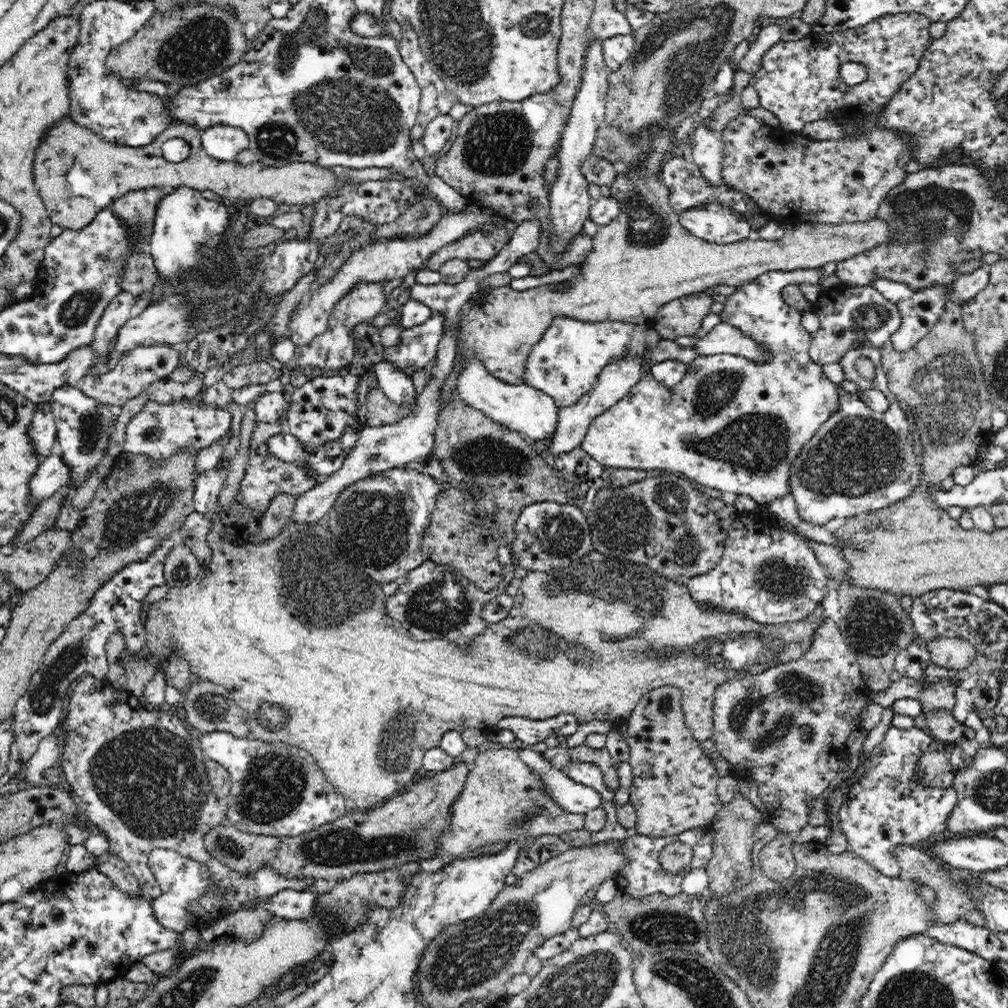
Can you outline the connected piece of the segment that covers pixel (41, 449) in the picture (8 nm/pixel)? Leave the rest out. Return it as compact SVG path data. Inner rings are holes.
M49 401L38 404L32 422L33 426L29 429L29 434L38 447L38 453L44 457L53 454L57 448L57 427L54 415L51 414Z

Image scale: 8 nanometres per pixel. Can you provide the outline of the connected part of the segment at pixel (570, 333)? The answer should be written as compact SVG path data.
M556 316L548 325L538 344L531 348L527 357L526 369L524 369L523 382L545 392L551 396L558 408L573 407L597 381L601 372L609 366L609 363L622 361L625 357L640 356L648 351L650 344L662 344L665 338L658 334L651 325L634 325L628 321L582 321L570 316Z

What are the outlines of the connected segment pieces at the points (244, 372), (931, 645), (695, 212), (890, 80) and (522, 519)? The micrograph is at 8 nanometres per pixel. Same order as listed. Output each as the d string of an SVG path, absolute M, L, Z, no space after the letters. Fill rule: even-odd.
M256 361L248 365L232 368L222 376L222 381L232 390L249 384L263 384L278 379L279 373L264 361Z
M936 637L926 643L931 661L949 670L964 670L976 657L976 649L960 637Z
M719 204L677 212L681 225L694 236L716 244L732 244L753 237L745 218Z
M898 13L878 17L868 24L844 32L811 33L797 41L780 41L765 52L761 67L751 76L749 84L760 96L759 106L775 114L780 127L785 131L801 131L805 124L817 120L850 120L853 116L868 115L884 107L915 74L933 41L929 29L932 23L928 17L920 13ZM844 62L864 64L868 71L866 82L854 86L842 82L839 70Z
M544 501L525 506L514 524L516 538L509 543L514 561L514 578L523 580L529 571L550 572L582 561L593 550L591 525L579 506Z

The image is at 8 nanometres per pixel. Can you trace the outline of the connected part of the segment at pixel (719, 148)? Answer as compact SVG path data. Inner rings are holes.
M706 123L700 124L692 134L696 141L692 149L692 160L710 183L726 185L722 178L723 144L720 132L721 129L712 130Z

